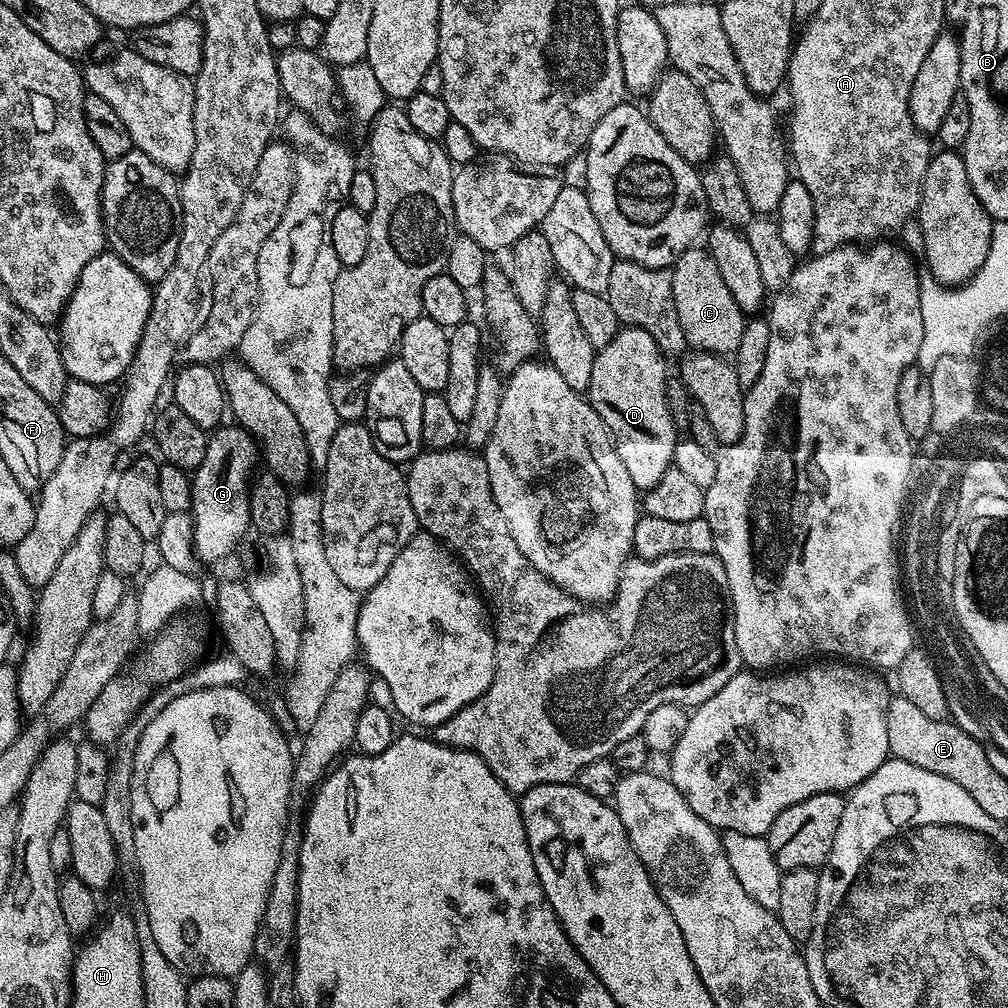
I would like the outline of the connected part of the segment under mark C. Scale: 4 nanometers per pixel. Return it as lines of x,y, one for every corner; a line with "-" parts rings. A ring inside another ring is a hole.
688,248
671,265
674,310
678,310
678,322
682,322
689,349
728,358
738,350
738,342
742,342
746,313
734,302
722,274
718,274
718,262
714,262
711,251
701,248

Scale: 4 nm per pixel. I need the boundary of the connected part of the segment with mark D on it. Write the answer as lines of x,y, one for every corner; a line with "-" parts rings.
621,327
620,333
610,342
610,346
599,349
594,358
594,370
590,374
590,386
586,399
592,409
602,418
602,422
612,435
612,445
618,450
618,458
626,465
637,490
647,490
658,486
662,474
673,467
672,455
676,449
678,429
666,402
666,382
670,369
666,365
666,357
660,348
641,328

